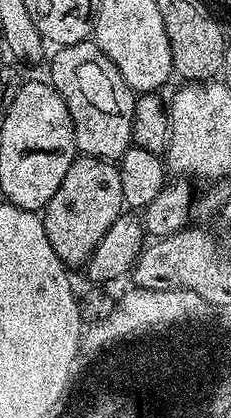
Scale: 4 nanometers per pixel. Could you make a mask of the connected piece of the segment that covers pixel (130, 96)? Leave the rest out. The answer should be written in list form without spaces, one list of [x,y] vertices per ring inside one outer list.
[[[96,41],[57,47],[54,52],[53,60],[49,63],[47,79],[53,84],[59,97],[63,97],[63,101],[67,105],[67,113],[71,113],[78,152],[96,159],[110,161],[121,159],[125,150],[133,143],[133,118],[137,104],[134,91],[129,88],[127,81],[123,81],[123,73],[119,73],[119,69],[115,69],[111,57],[107,57],[107,53],[103,53],[103,49],[99,49]]]

